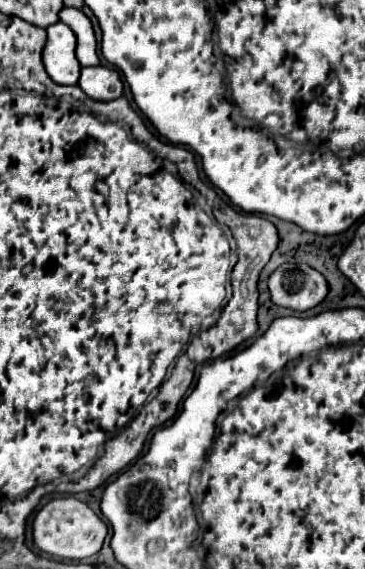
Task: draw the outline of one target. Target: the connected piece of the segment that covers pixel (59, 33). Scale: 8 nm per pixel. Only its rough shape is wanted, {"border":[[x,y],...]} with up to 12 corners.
{"border":[[48,26],[42,62],[56,84],[78,84],[74,32]]}

